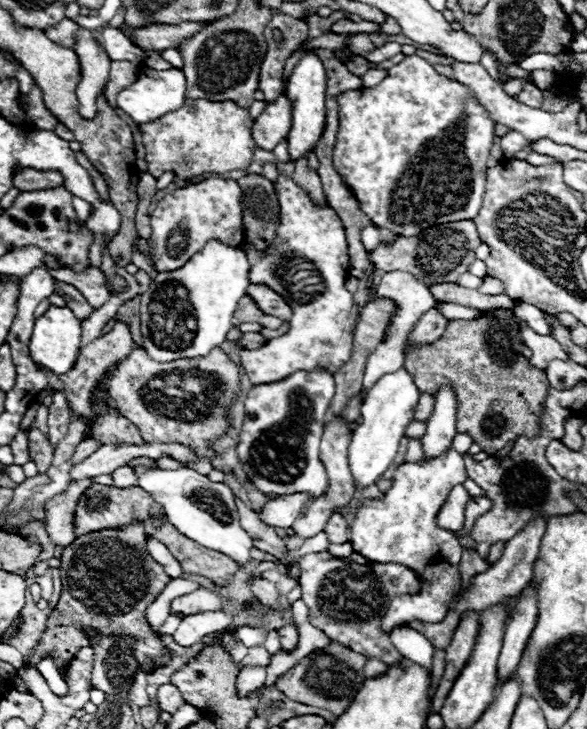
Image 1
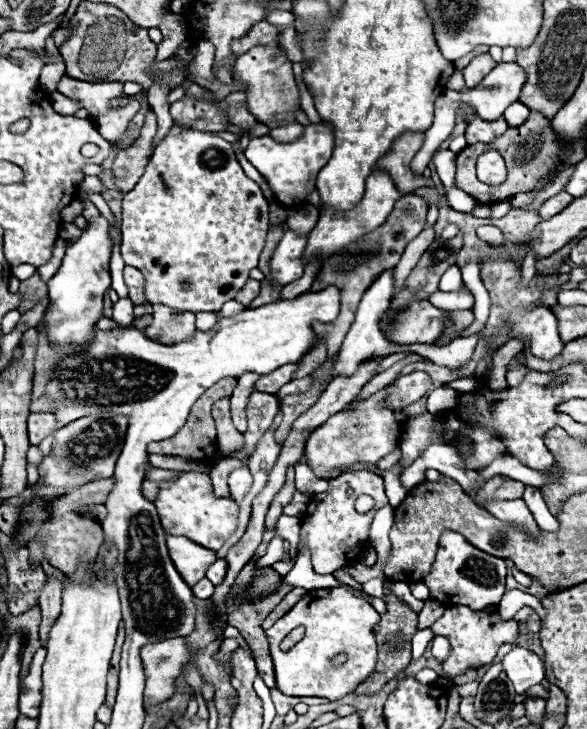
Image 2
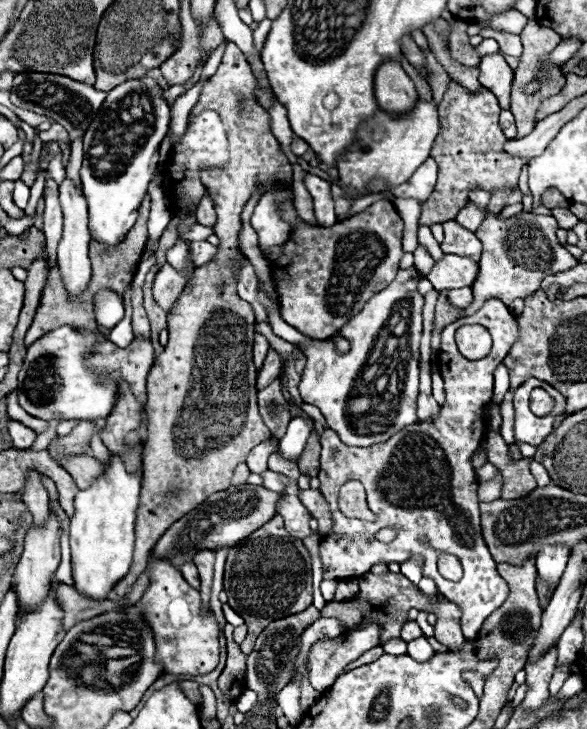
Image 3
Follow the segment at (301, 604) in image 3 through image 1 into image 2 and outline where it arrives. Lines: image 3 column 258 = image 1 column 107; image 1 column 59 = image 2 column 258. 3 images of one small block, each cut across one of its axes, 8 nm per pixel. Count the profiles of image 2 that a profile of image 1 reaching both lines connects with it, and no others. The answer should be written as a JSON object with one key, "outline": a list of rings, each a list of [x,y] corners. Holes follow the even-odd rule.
{"outline":[[[280,586],[278,592],[258,600],[258,602],[230,602],[228,604],[228,624],[238,628],[240,634],[244,636],[244,640],[250,644],[252,652],[254,652],[254,660],[256,666],[266,682],[266,686],[274,688],[276,680],[274,680],[274,666],[272,666],[272,658],[270,658],[270,650],[268,650],[268,640],[264,630],[260,628],[264,618],[268,616],[268,612],[272,612],[272,608],[276,608],[276,604],[290,592],[290,586]]]}

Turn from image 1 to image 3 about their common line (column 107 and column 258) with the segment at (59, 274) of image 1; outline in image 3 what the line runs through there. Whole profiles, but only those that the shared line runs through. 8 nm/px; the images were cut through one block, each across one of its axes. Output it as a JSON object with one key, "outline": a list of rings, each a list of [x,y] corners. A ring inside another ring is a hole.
{"outline":[[[410,266],[400,270],[392,284],[376,292],[364,308],[340,328],[340,334],[350,340],[350,352],[338,354],[332,340],[310,340],[280,316],[278,302],[266,290],[258,288],[256,298],[268,312],[268,322],[276,336],[302,346],[308,362],[300,382],[300,394],[306,404],[320,408],[328,426],[348,446],[368,448],[384,442],[406,426],[418,422],[418,346],[422,336],[422,306],[424,298],[418,292],[418,282],[424,276]]]}

